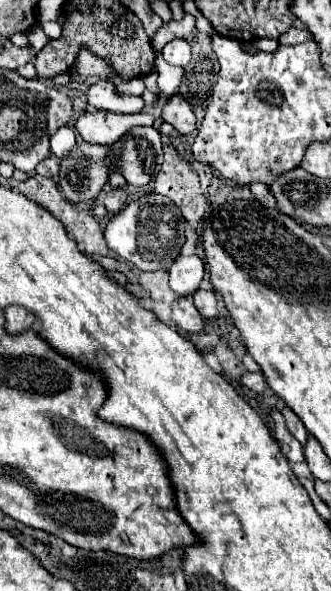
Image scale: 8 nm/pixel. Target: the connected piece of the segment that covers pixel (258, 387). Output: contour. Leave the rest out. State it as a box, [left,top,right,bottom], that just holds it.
[240,372,266,394]

